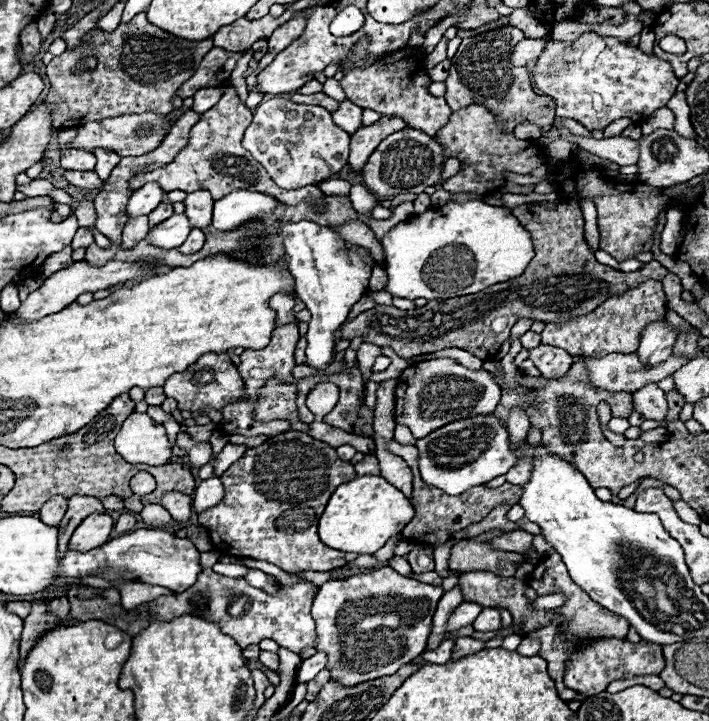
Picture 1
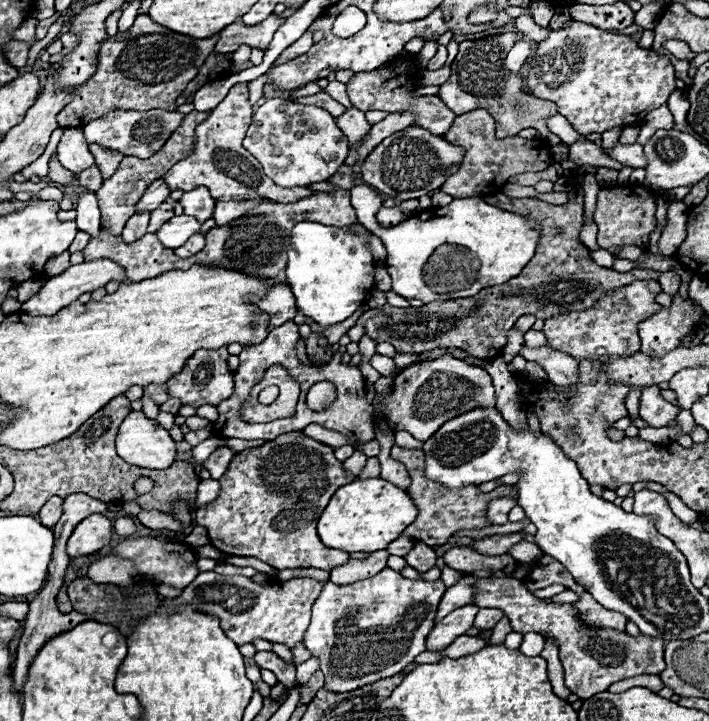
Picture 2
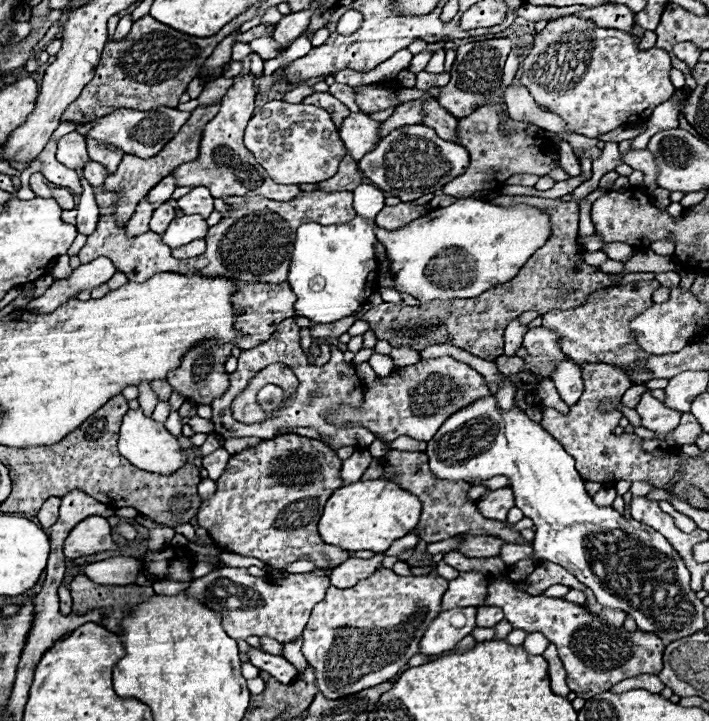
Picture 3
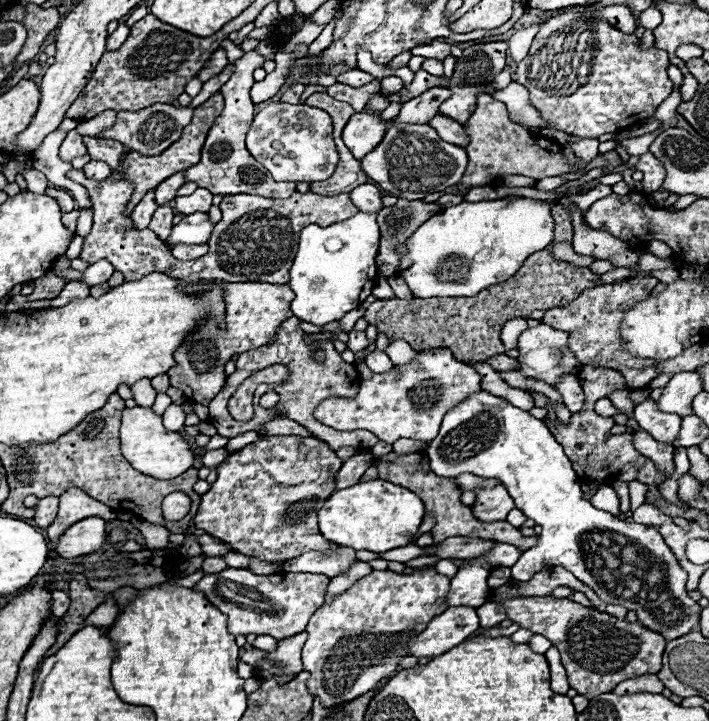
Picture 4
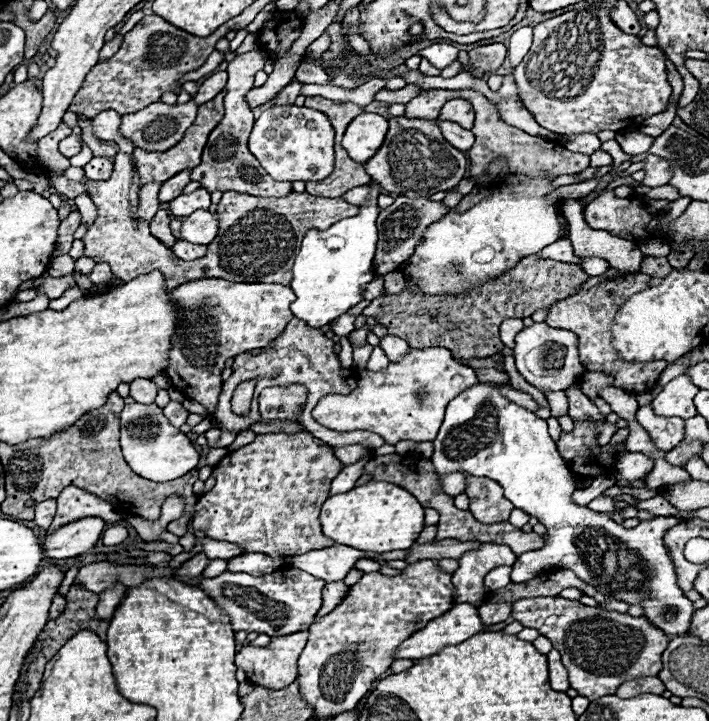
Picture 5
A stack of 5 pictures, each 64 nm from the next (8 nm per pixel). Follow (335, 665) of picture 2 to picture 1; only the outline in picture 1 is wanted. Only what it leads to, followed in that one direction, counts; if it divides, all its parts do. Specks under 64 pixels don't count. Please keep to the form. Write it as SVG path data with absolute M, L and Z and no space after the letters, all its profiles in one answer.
M392 568L322 584L312 604L312 616L318 638L316 650L326 654L330 678L352 688L360 682L390 676L420 656L426 650L432 616L442 592L440 586L426 586L400 576Z

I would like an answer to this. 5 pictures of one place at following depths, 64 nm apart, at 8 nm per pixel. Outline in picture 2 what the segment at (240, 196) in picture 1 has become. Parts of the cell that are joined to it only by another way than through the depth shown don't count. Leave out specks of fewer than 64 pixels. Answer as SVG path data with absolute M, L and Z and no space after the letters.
M218 200L216 202L216 208L214 208L214 220L216 220L216 226L224 226L240 216L244 216L250 208L254 208L260 200L230 200L230 202L222 202Z

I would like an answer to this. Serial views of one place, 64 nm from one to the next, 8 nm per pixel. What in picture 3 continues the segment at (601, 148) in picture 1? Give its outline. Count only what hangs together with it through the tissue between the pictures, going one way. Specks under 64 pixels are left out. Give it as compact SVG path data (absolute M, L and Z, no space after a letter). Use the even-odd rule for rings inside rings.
M512 84L504 90L504 102L508 106L508 114L512 120L528 122L534 124L542 130L552 130L552 132L568 132L566 124L562 122L560 116L552 112L540 110L540 106L534 102L530 92L522 84ZM628 150L628 154L622 156L622 162L632 166L634 170L642 170L646 174L646 186L644 188L648 192L658 188L658 184L656 184L658 168L656 168L656 162L652 160L652 152L648 152L648 150Z

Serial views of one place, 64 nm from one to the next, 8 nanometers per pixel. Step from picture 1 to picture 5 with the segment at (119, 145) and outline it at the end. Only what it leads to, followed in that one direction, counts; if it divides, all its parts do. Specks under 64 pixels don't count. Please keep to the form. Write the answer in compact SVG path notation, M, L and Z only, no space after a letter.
M188 100L186 104L164 104L164 102L150 104L148 108L144 108L140 112L122 116L120 134L124 138L132 140L136 148L146 148L148 152L166 152L168 148L178 144L178 140L184 136L186 128L192 126L192 122L196 118L196 108L198 108L198 104L194 104L194 100Z

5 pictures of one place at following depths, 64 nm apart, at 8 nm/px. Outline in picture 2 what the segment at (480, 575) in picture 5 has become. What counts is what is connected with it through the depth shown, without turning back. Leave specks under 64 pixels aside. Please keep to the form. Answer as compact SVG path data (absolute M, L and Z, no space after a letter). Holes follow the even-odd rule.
M522 540L520 544L514 544L512 546L512 552L508 552L508 554L516 562L536 562L542 556L540 548L536 544L532 544L532 542L526 542L526 540ZM464 574L456 584L448 586L448 590L442 596L436 620L442 620L448 612L462 608L464 604L472 604L472 600L476 596L476 588L472 588L472 584L476 584L476 576Z

